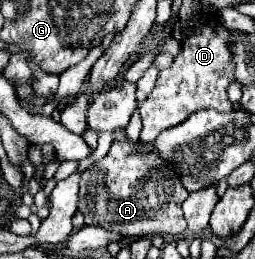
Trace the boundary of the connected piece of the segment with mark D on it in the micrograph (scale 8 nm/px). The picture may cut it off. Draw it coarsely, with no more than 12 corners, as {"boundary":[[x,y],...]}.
{"boundary":[[204,24],[140,106],[140,140],[232,110],[232,34]]}

